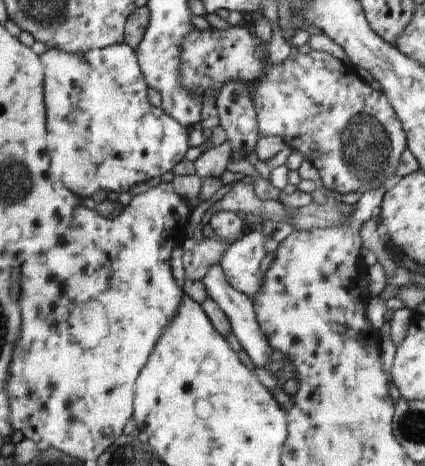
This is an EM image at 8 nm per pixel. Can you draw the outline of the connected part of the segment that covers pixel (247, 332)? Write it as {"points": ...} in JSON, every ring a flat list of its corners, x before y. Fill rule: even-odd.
{"points":[[218,263,209,266,201,281,205,286,208,296,220,307,220,310,224,312,226,318,230,321,231,331,238,338,241,348,246,350,246,354,251,358,254,366,263,367,268,364,270,362,268,354,271,353,272,348,258,324,252,299,243,292,234,290,233,286,230,286,222,267]]}

